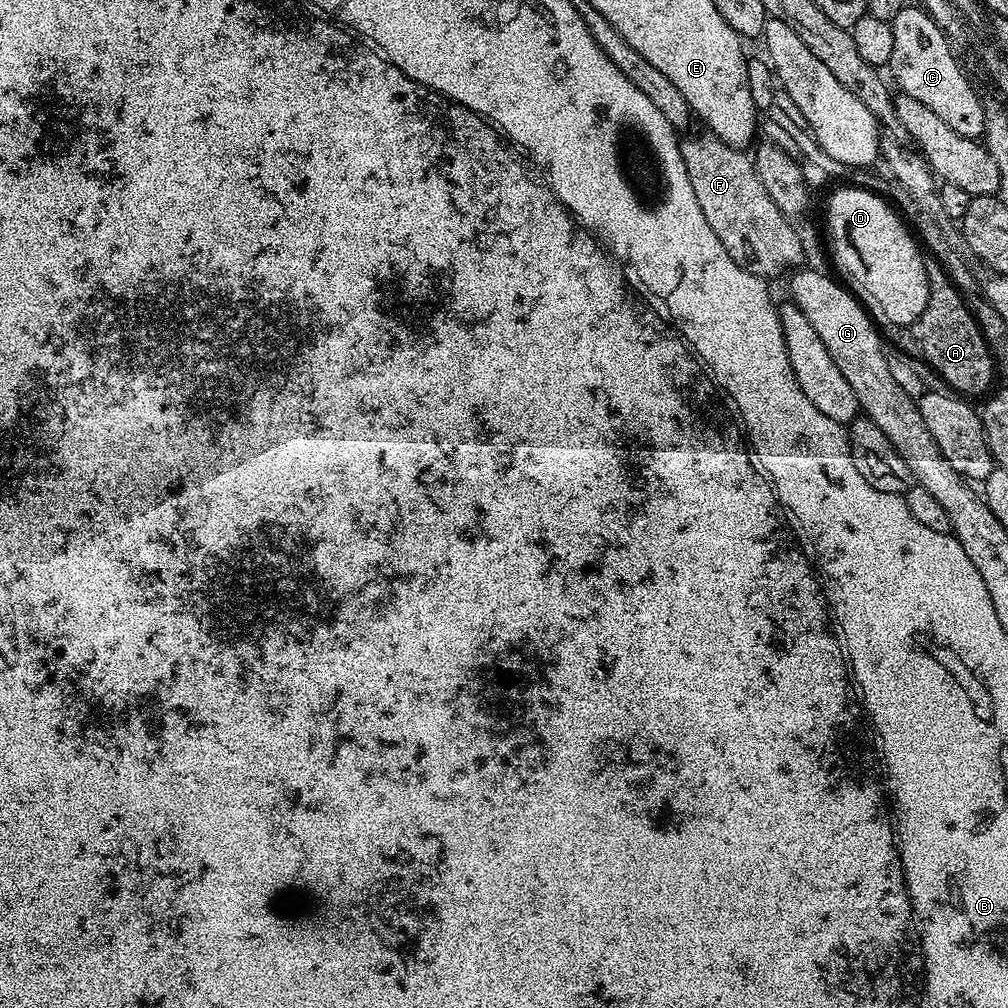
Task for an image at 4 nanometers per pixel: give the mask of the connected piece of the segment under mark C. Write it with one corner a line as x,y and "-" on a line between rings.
905,6
891,21
894,30
894,51
890,54
887,71
892,71
897,89
918,98
950,130
956,131
971,140
980,140
984,134
984,105
978,93
972,89
960,64
956,61
953,45
944,31
925,14
919,6

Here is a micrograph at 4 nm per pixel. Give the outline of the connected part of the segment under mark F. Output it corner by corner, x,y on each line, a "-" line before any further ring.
701,133
681,139
680,153
686,162
687,177
698,206
706,222
710,222
710,230
718,234
718,242
726,246
726,254
730,254
742,270
750,270
750,274
761,278
783,277
789,269
799,265
804,256
797,225
778,209
766,186
762,185
755,161
747,157
745,151
722,142
712,133

